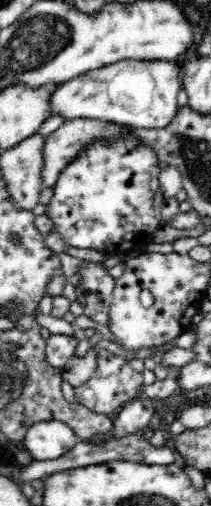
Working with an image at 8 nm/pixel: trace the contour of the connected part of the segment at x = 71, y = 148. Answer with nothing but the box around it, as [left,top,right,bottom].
[40,119,121,188]

